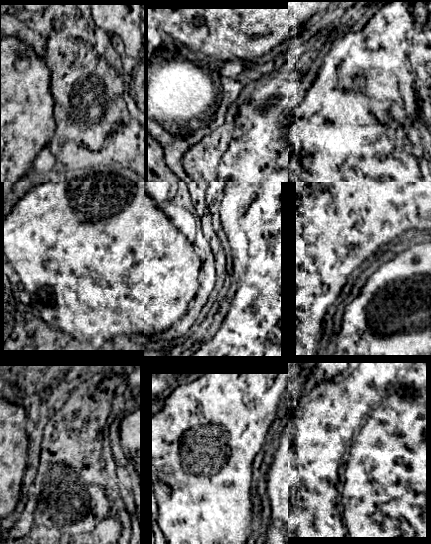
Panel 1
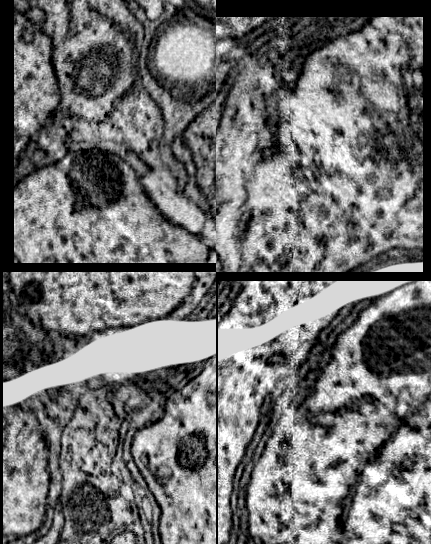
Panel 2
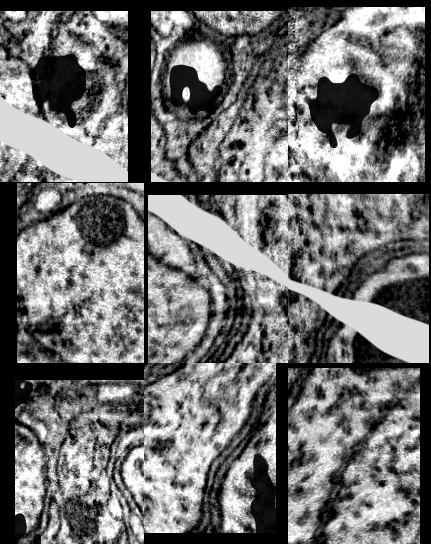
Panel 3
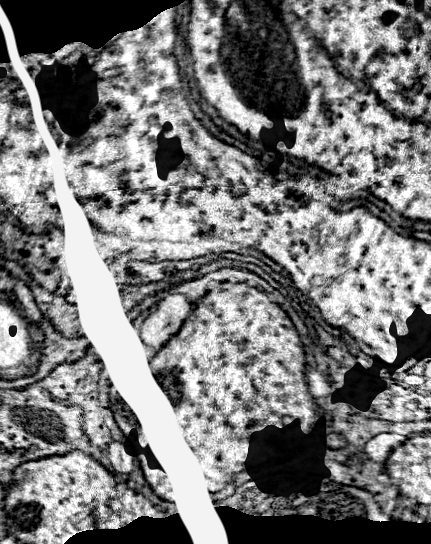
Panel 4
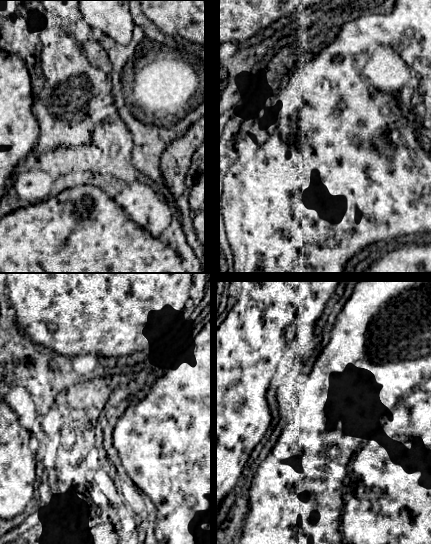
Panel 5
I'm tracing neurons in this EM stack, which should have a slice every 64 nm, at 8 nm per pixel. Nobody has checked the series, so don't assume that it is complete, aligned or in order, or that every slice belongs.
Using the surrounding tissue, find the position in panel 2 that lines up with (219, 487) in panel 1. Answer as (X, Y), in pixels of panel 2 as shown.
(204, 490)

